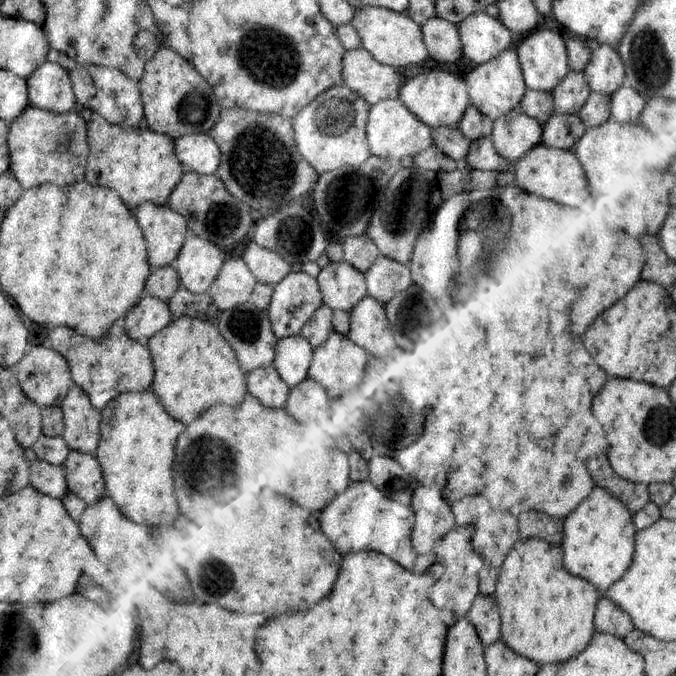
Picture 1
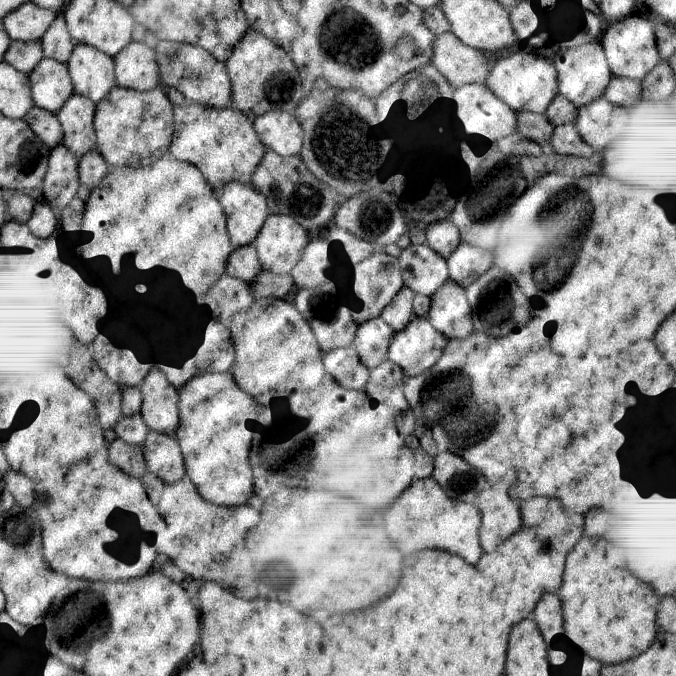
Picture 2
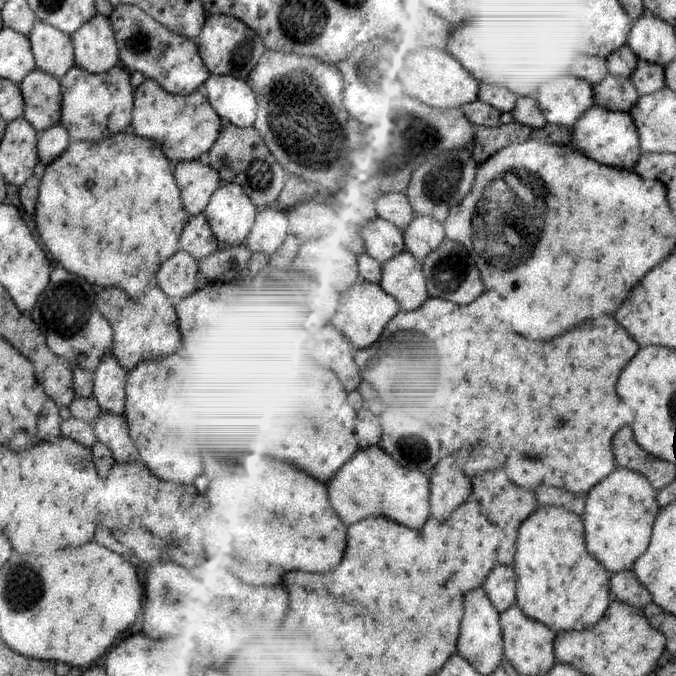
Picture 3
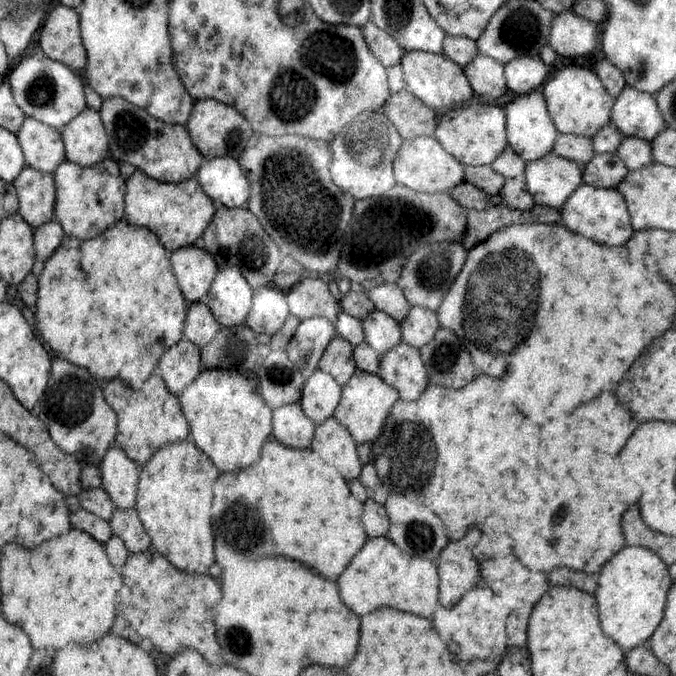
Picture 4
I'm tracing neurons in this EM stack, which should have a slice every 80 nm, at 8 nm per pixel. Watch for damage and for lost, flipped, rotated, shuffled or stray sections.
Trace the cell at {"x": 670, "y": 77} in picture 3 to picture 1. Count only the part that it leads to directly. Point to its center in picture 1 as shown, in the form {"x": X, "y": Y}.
{"x": 626, "y": 103}

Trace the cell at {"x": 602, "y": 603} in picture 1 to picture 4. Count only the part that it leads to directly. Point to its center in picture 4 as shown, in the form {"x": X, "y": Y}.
{"x": 641, "y": 661}

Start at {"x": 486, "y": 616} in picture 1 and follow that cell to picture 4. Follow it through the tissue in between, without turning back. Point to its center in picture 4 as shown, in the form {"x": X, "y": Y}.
{"x": 515, "y": 670}

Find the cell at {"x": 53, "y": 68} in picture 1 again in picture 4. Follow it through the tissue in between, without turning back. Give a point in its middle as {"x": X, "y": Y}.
{"x": 85, "y": 142}

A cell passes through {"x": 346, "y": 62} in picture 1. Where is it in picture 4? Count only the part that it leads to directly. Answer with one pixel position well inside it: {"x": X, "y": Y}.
{"x": 414, "y": 119}

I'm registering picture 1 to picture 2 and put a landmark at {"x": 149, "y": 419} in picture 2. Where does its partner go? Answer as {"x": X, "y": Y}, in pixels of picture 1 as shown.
{"x": 72, "y": 443}

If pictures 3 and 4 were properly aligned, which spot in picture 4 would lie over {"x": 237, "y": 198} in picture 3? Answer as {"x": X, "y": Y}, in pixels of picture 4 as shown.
{"x": 232, "y": 280}

